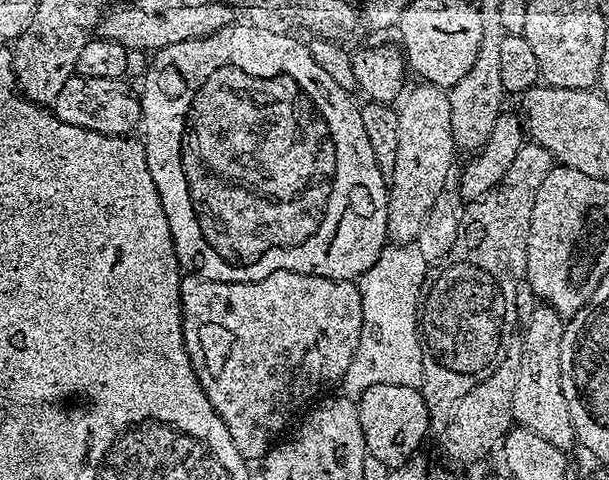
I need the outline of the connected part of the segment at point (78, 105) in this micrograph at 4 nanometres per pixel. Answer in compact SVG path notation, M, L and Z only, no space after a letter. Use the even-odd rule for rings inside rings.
M74 75L60 90L56 105L57 115L67 120L72 126L87 128L109 136L129 137L130 132L141 120L144 120L144 104L138 101L138 96L126 85L125 79L92 78L91 76Z

